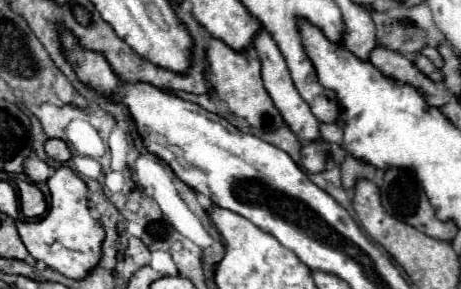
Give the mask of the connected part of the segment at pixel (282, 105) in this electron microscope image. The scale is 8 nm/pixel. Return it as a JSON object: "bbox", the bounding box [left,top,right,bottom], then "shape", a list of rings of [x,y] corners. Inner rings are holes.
{"bbox":[253,29,321,143],"shape":[[[261,29],[261,33],[257,35],[255,43],[253,43],[259,59],[261,59],[261,77],[265,79],[265,89],[269,91],[275,107],[279,109],[281,117],[285,119],[285,123],[291,127],[291,131],[297,135],[297,139],[303,143],[303,141],[321,141],[321,133],[319,133],[319,121],[317,117],[311,113],[309,105],[301,99],[299,91],[295,89],[293,81],[291,81],[291,75],[289,75],[289,69],[287,69],[287,63],[285,63],[285,57],[281,55],[277,43],[273,41],[273,37]]]}

